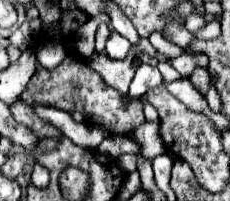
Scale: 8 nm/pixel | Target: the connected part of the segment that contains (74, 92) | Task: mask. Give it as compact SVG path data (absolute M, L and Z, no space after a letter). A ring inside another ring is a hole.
M68 51L64 61L56 69L46 69L40 63L36 63L36 73L32 75L20 99L26 101L29 106L33 105L33 102L38 102L52 105L69 113L81 112L85 121L89 119L92 122L102 123L111 133L117 135L129 133L136 128L136 125L141 125L145 121L143 103L139 98L120 95L116 89L108 87L102 81L102 77L94 69L88 67L86 59L74 51ZM125 100L129 101L128 104L124 102ZM133 105L139 105L139 109Z

